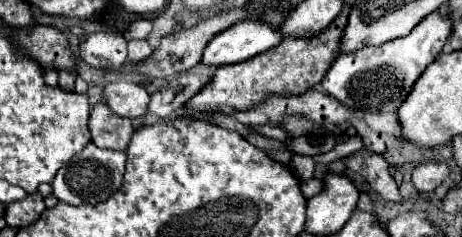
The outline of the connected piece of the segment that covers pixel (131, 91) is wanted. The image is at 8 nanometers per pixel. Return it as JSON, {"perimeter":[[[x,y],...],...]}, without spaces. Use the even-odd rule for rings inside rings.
{"perimeter":[[[131,82],[107,84],[103,90],[103,98],[115,114],[129,118],[143,116],[151,100],[149,94],[139,84],[131,84]]]}

